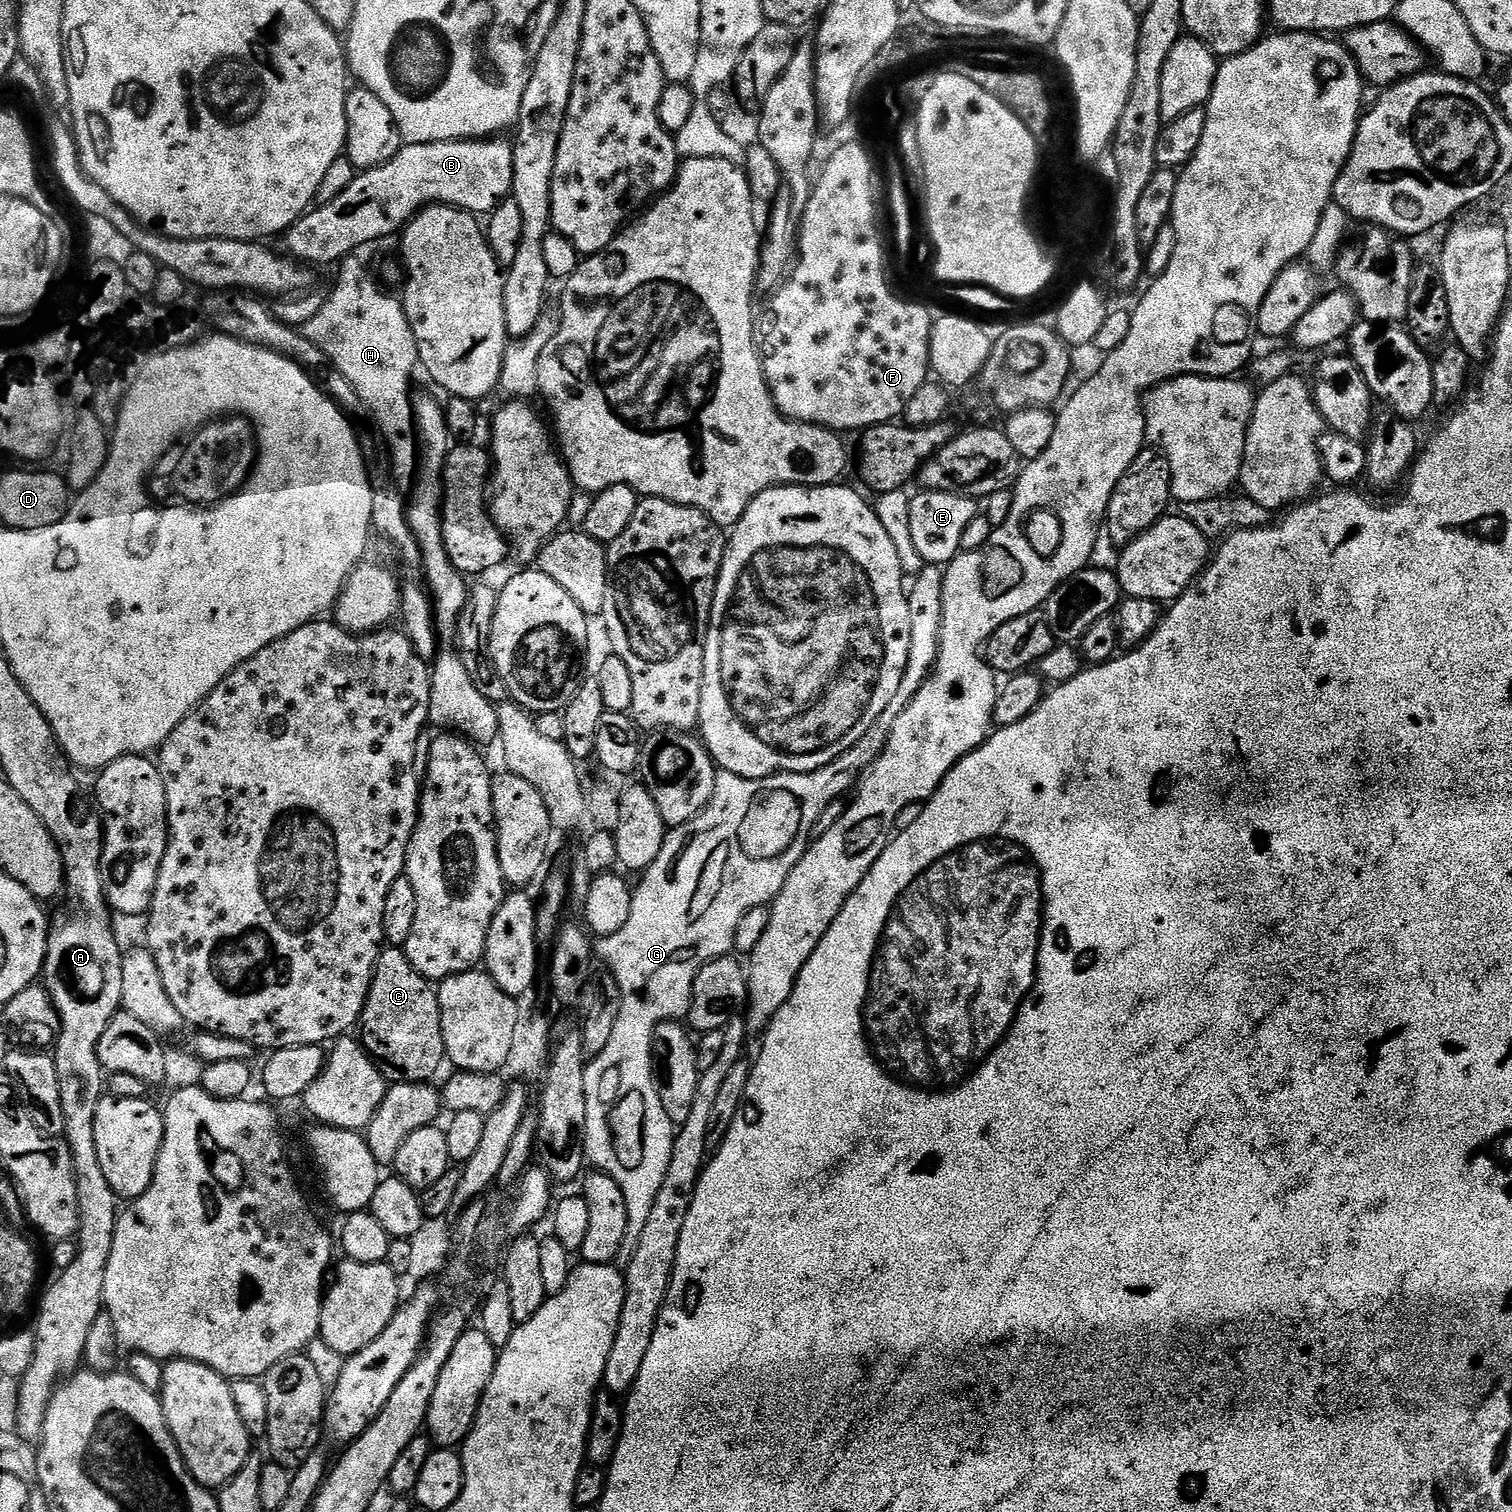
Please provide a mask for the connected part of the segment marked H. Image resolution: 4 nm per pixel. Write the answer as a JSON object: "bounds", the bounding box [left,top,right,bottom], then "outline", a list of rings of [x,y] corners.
{"bounds":[302,254,420,490],"outline":[[[353,254],[339,261],[339,268],[340,273],[336,276],[336,289],[331,289],[327,293],[327,300],[322,306],[321,312],[316,317],[310,318],[302,327],[302,331],[308,340],[316,340],[323,332],[328,332],[324,336],[323,343],[326,348],[326,343],[328,343],[328,348],[332,351],[331,367],[335,371],[341,372],[346,378],[346,382],[350,382],[350,386],[354,386],[358,398],[364,404],[364,411],[368,413],[371,423],[375,425],[382,437],[383,447],[385,444],[389,454],[392,455],[390,472],[395,483],[401,489],[408,490],[411,489],[414,477],[418,472],[418,437],[412,419],[414,399],[412,371],[418,368],[420,355],[414,338],[414,330],[410,330],[410,322],[404,313],[403,303],[397,297],[395,300],[394,297],[387,296],[380,289],[381,281],[379,279],[376,281],[372,277],[372,268],[369,264],[362,262],[361,258]]]}

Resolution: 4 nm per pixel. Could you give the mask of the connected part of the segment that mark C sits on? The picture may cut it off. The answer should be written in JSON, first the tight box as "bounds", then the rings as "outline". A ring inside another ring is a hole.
{"bounds":[358,946,445,1085],"outline":[[[388,946],[381,951],[380,957],[376,960],[376,968],[372,972],[372,985],[360,1015],[358,1039],[389,1085],[423,1084],[431,1081],[431,1076],[439,1070],[440,1063],[445,1063],[442,1018],[436,994],[437,989],[428,979],[418,974],[414,966],[410,966],[410,958],[406,958],[403,947]]]}

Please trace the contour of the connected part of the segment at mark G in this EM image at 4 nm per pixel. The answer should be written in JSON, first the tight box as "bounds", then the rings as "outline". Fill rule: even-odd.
{"bounds":[582,565,944,1270],"outline":[[[923,565],[921,569],[908,590],[911,638],[906,670],[898,686],[898,693],[878,716],[877,722],[866,730],[866,734],[846,754],[817,771],[782,772],[779,776],[767,776],[761,780],[747,780],[738,774],[717,771],[710,802],[690,822],[678,825],[665,835],[662,850],[658,850],[658,858],[654,858],[651,866],[644,869],[639,877],[640,885],[635,885],[626,926],[622,926],[618,934],[602,936],[595,941],[595,955],[604,959],[603,967],[618,982],[622,1008],[618,1010],[618,1022],[606,1050],[591,1057],[584,1070],[586,1126],[582,1139],[591,1167],[614,1178],[614,1182],[618,1182],[618,1190],[622,1190],[622,1198],[626,1198],[626,1238],[622,1238],[622,1246],[614,1261],[615,1267],[621,1270],[628,1267],[630,1258],[634,1258],[634,1246],[638,1246],[638,1237],[650,1218],[654,1198],[658,1198],[658,1189],[666,1178],[674,1139],[674,1125],[670,1118],[666,1118],[666,1110],[662,1110],[662,1098],[654,1071],[654,1030],[660,1024],[680,1022],[687,1017],[698,970],[702,970],[702,966],[711,960],[733,951],[734,930],[738,930],[738,922],[742,922],[742,914],[746,914],[746,910],[771,905],[776,899],[790,870],[794,870],[794,866],[803,858],[819,815],[830,802],[841,799],[844,792],[855,785],[856,777],[880,756],[894,722],[928,679],[939,652],[941,586],[944,585],[944,578],[943,571],[937,565]]]}

